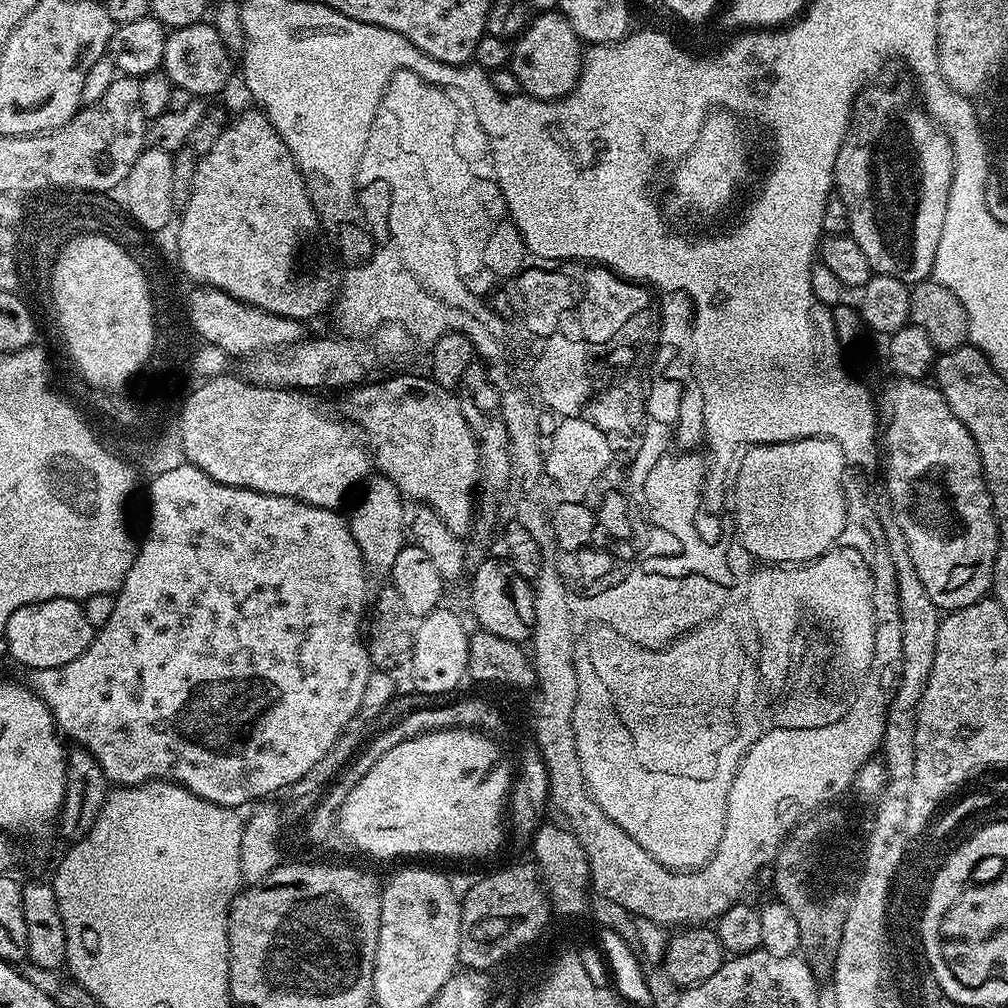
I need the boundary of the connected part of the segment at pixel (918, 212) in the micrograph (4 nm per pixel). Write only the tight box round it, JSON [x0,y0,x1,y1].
[832,80,952,286]

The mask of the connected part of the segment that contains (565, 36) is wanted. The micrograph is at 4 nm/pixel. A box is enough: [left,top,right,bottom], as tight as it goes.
[510,11,584,100]

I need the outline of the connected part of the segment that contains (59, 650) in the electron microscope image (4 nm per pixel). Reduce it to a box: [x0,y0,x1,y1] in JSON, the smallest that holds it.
[2,598,93,670]

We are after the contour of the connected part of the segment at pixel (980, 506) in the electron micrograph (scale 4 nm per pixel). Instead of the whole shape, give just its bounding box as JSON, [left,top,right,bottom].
[878,379,1000,610]

